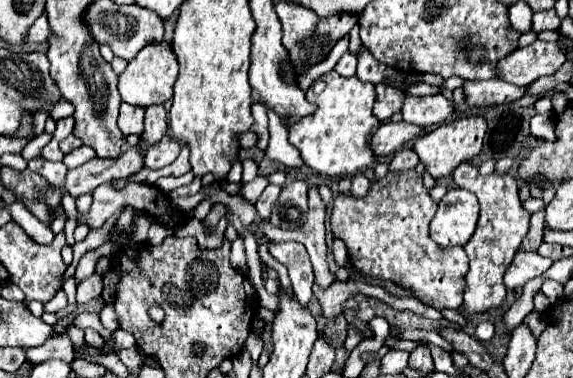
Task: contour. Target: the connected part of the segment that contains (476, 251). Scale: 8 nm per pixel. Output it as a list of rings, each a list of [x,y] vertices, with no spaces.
[[[473,161],[461,163],[453,171],[453,181],[457,187],[473,191],[481,205],[481,215],[477,221],[477,229],[469,243],[465,245],[465,251],[469,255],[469,273],[467,273],[467,291],[465,291],[465,303],[463,309],[467,315],[473,313],[485,313],[493,307],[499,307],[505,299],[505,285],[503,285],[503,273],[513,261],[513,255],[517,253],[523,237],[529,231],[529,219],[531,215],[521,207],[519,201],[519,187],[517,179],[509,173],[505,175],[481,175],[477,165]]]

